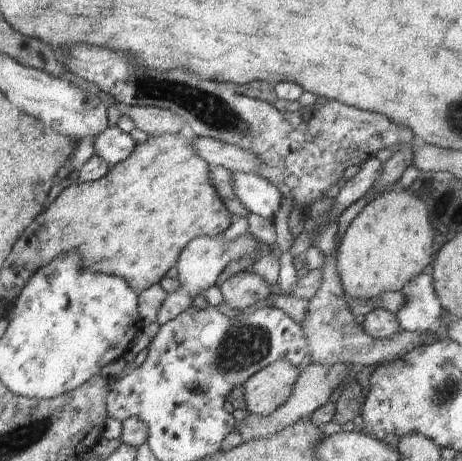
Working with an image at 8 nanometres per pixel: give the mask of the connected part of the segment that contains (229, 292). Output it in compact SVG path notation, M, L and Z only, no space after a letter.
M247 271L237 273L233 277L230 277L219 287L223 295L224 305L230 309L243 310L246 307L254 305L257 301L264 301L272 295L272 284L266 279L256 273L250 273Z

